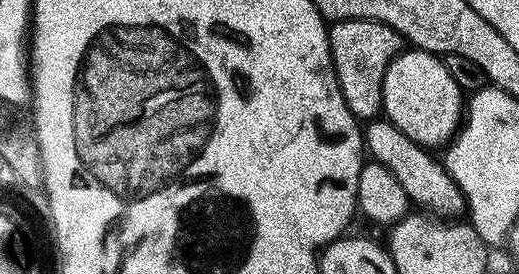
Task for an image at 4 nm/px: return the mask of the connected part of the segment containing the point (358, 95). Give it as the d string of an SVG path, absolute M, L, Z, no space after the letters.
M363 20L335 22L328 31L331 60L347 108L358 120L376 119L383 110L383 76L391 60L401 55L403 49L401 35L390 26Z

